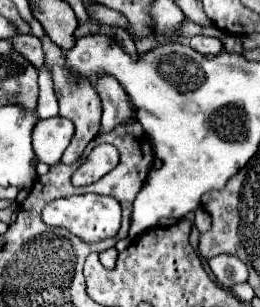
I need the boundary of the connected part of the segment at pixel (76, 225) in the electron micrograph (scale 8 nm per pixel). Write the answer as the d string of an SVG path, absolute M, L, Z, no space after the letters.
M82 194L50 202L42 212L42 220L48 226L66 228L68 232L74 232L74 236L78 236L80 240L91 243L114 237L118 233L121 226L121 212L120 204L110 196Z

